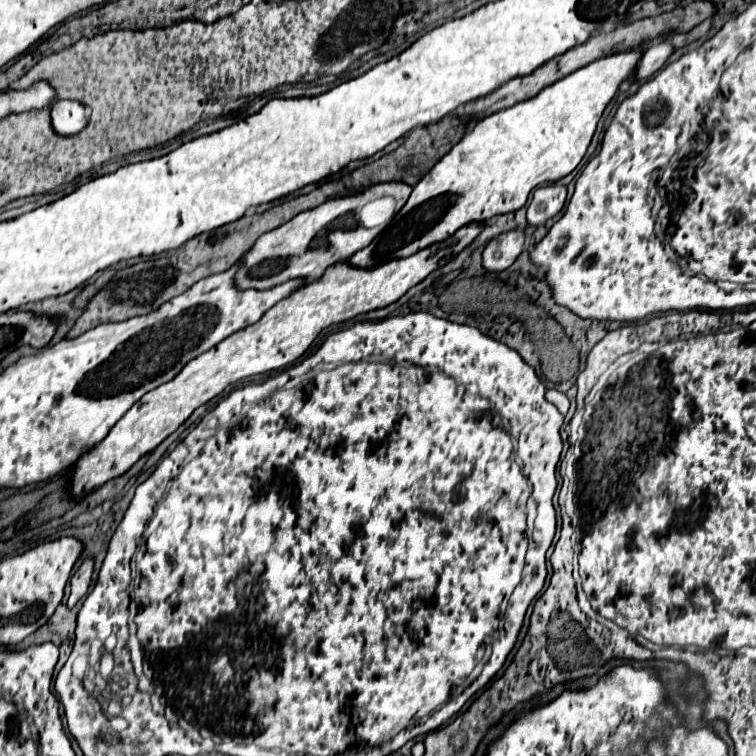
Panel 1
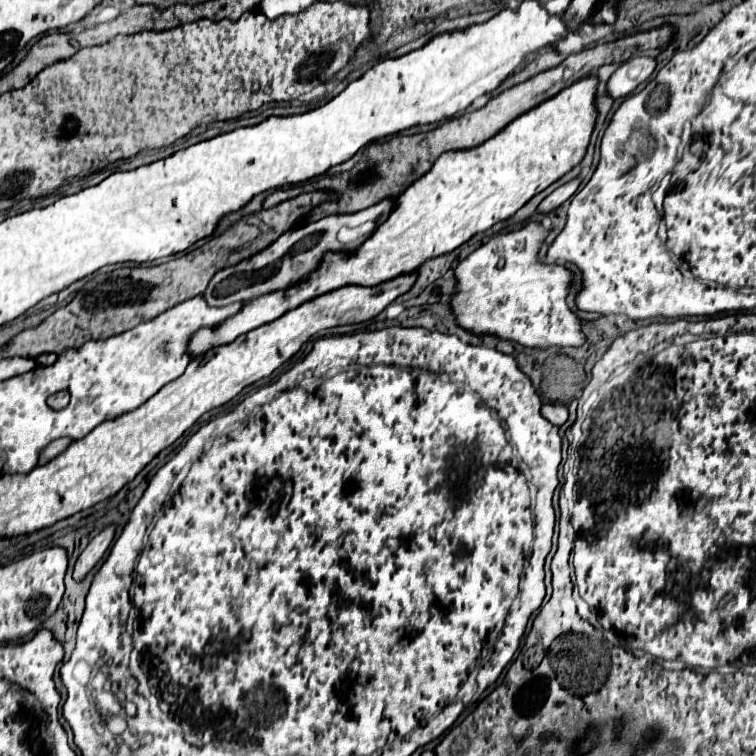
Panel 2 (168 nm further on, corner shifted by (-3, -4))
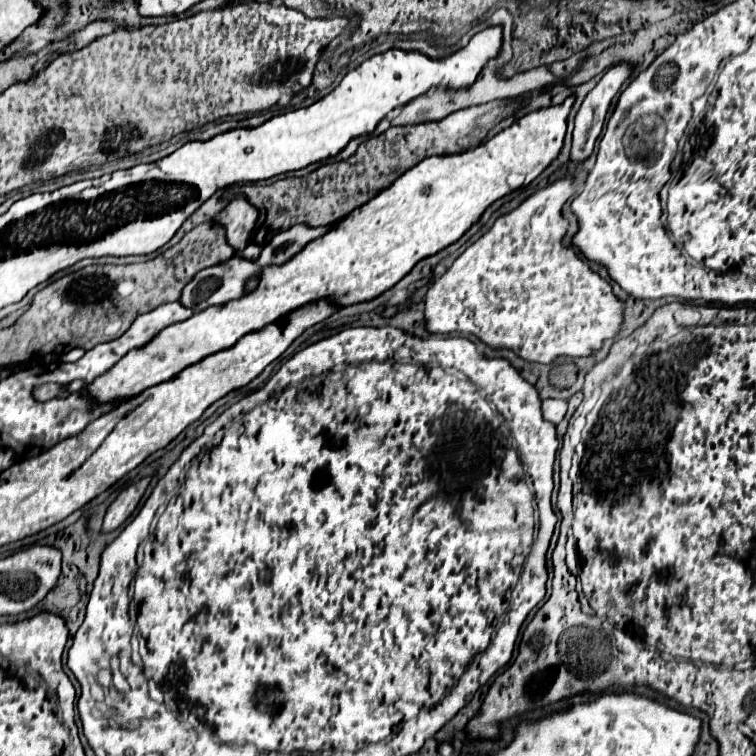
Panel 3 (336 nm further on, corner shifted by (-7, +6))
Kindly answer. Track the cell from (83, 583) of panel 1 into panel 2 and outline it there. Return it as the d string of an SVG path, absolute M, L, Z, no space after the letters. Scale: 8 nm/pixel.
M109 524L107 528L103 528L91 542L89 546L81 552L81 556L75 562L75 570L73 570L73 578L79 582L83 580L83 576L103 558L103 554L107 552L109 544L113 542L115 536L115 524Z

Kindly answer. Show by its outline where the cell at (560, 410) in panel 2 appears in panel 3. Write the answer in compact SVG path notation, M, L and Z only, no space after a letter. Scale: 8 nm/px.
M547 398L543 400L543 416L545 420L559 424L565 418L567 412L567 400L555 400L555 398Z

